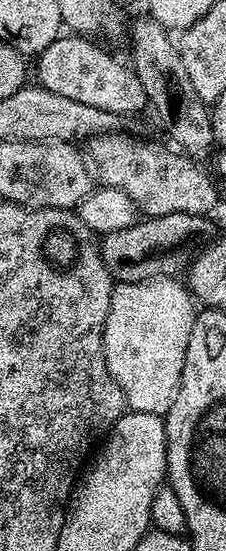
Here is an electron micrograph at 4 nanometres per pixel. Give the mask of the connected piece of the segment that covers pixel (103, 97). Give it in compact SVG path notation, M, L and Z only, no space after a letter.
M85 36L54 38L36 59L36 81L51 92L59 92L59 96L68 96L71 100L79 100L79 104L91 104L91 108L103 108L103 112L118 116L146 109L149 97L143 92L143 84L132 65L125 63L124 66L115 55L93 42L96 41Z

